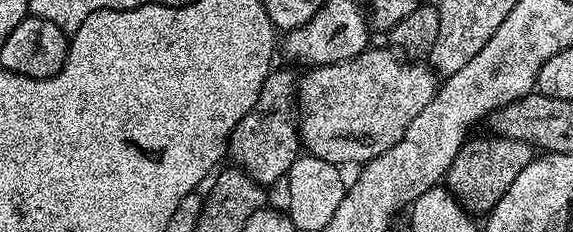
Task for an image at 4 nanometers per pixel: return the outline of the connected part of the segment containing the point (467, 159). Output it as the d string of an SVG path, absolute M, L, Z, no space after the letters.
M491 134L483 135L477 140L469 138L464 141L446 177L448 192L472 214L491 212L502 198L502 194L510 190L514 178L518 178L518 174L522 174L522 170L526 170L526 166L530 166L530 162L534 159L534 149L526 142Z

